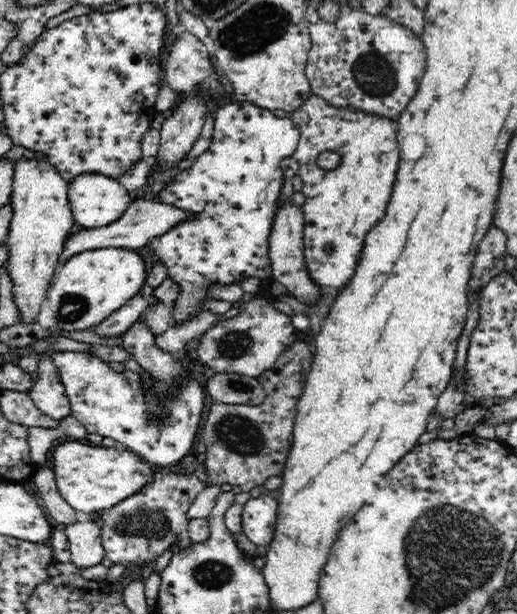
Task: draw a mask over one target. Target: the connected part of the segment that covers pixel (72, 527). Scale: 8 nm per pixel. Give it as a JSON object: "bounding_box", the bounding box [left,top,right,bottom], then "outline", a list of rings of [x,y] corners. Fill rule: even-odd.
{"bounding_box":[63,513,106,571],"outline":[[[102,513],[80,517],[77,522],[63,526],[71,552],[71,562],[83,571],[96,564],[106,563],[102,545]]]}

